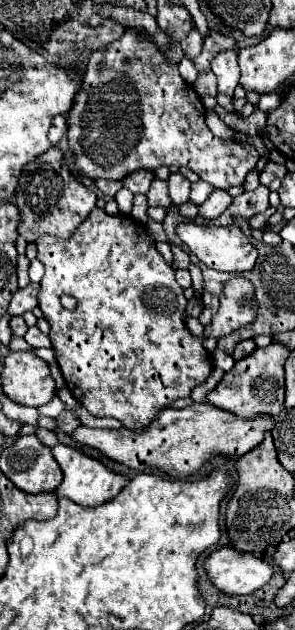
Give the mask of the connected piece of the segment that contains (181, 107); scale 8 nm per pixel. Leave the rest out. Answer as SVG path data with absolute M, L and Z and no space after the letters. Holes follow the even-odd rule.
M127 30L123 38L105 46L103 54L93 52L87 64L85 88L77 96L75 106L67 114L69 148L75 156L79 172L91 180L123 180L135 170L155 170L159 166L185 166L191 168L201 180L219 190L241 186L245 176L255 168L259 152L251 144L237 140L221 140L205 124L205 108L197 92L179 76L177 66L169 64L155 42L141 36L139 30ZM97 64L103 64L103 70Z

